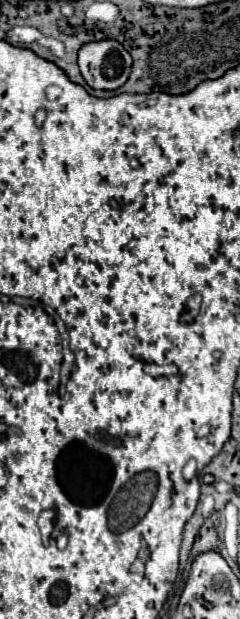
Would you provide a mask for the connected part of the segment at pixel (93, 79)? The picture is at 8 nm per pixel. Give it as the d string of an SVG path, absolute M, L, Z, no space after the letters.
M106 39L84 45L78 53L78 65L92 89L114 91L128 81L132 57L118 41Z

